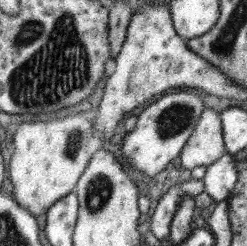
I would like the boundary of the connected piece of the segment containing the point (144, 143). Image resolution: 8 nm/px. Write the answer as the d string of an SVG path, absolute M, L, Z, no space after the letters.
M176 92L162 96L137 116L135 128L125 136L122 156L126 156L140 172L155 176L181 155L205 109L204 100L196 94Z

